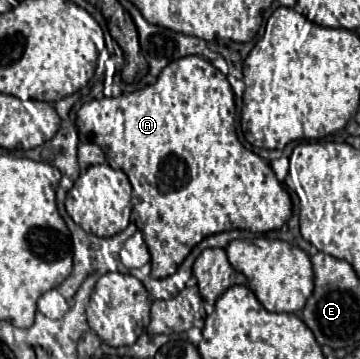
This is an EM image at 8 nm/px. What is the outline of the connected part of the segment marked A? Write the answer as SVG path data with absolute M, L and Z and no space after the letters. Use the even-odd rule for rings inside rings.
M190 55L176 59L162 69L154 85L123 93L120 97L104 97L84 103L76 116L78 131L102 147L106 162L112 168L122 169L128 175L133 189L130 221L144 235L152 255L152 277L156 279L176 273L192 247L208 235L230 229L266 233L280 229L292 215L290 195L282 189L270 165L256 153L244 149L238 141L234 129L236 106L232 87L226 75L204 57Z

